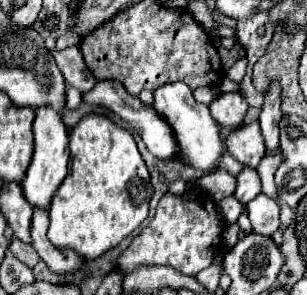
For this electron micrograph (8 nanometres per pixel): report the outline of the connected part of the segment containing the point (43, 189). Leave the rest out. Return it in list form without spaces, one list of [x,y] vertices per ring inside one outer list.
[[[39,107],[35,111],[35,123],[33,123],[33,135],[35,135],[35,153],[31,159],[31,165],[27,169],[25,179],[21,181],[23,197],[27,203],[35,209],[49,209],[51,199],[63,179],[67,177],[69,167],[69,143],[67,143],[67,127],[61,121],[61,115],[53,111],[51,107]]]

